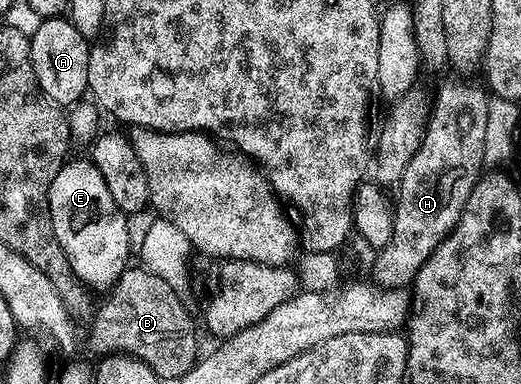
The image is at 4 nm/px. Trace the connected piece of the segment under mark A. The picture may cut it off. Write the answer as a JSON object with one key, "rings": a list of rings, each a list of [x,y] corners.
{"rings":[[[51,16],[42,19],[39,30],[29,37],[31,66],[35,70],[38,86],[62,106],[72,106],[86,95],[89,87],[87,62],[90,41],[79,32],[69,18]]]}

